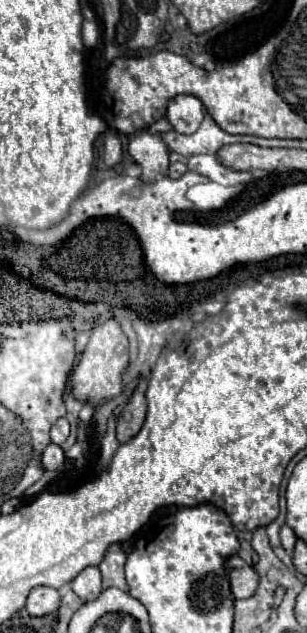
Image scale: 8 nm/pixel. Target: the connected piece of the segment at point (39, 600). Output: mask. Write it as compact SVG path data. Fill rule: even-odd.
M36 587L30 591L28 601L26 601L26 613L32 617L42 617L56 613L60 607L60 595L52 587Z

